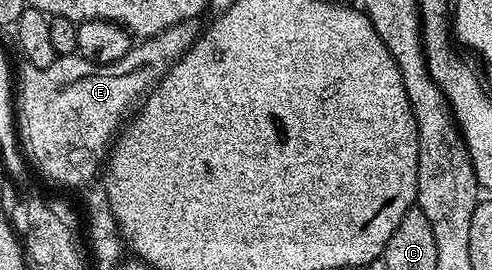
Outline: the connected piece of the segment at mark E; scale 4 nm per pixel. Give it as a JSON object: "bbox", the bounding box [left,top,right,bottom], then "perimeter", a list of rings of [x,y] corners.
{"bbox":[16,18,202,185],"perimeter":[[[200,18],[185,20],[157,36],[140,40],[112,64],[100,64],[78,53],[56,56],[47,68],[33,67],[22,60],[17,67],[16,125],[32,164],[45,178],[59,185],[90,184],[97,171],[102,170],[124,119],[191,49],[202,32],[201,22]]]}

